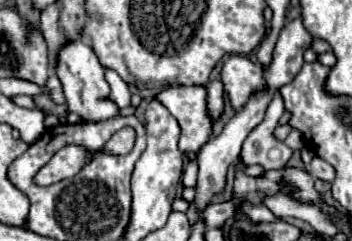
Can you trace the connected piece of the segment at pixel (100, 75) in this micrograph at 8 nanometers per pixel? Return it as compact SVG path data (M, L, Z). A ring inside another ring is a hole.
M82 40L70 42L58 52L56 76L60 78L60 82L64 86L64 96L66 96L68 110L76 112L82 120L100 122L100 120L120 116L120 108L108 98L110 86L104 80L104 68L100 66L100 60L96 58L94 50L90 46L86 46Z

